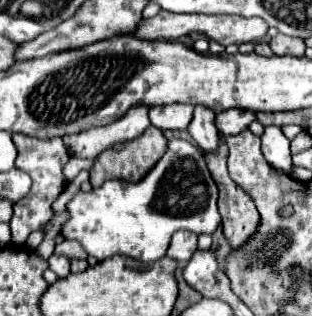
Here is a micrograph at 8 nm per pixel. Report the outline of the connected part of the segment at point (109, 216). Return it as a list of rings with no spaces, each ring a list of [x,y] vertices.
[[[171,139],[165,155],[141,181],[109,179],[101,187],[91,189],[89,193],[77,191],[77,195],[69,201],[67,207],[69,219],[61,227],[61,235],[65,239],[79,241],[87,255],[93,255],[99,261],[113,255],[127,255],[141,263],[155,263],[161,257],[165,257],[175,231],[187,229],[197,235],[213,235],[221,225],[221,215],[217,209],[217,185],[207,169],[205,155],[185,139]]]

